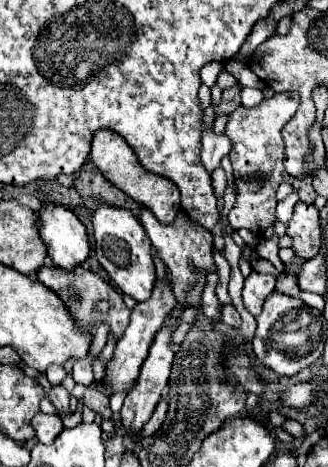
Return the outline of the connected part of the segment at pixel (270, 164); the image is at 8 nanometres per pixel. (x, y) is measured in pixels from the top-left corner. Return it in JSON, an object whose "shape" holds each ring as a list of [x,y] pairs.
{"shape":[[[276,93],[272,99],[264,99],[258,107],[238,107],[230,113],[226,135],[232,141],[230,161],[236,171],[236,205],[232,207],[228,221],[232,229],[250,229],[254,235],[262,235],[276,221],[276,189],[282,181],[290,179],[284,169],[284,137],[282,129],[292,119],[300,105],[296,93]]]}

